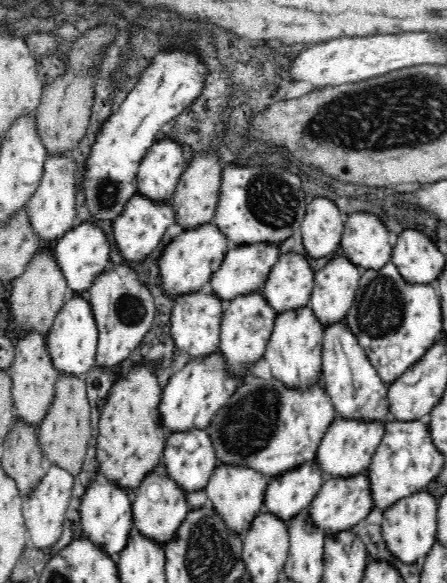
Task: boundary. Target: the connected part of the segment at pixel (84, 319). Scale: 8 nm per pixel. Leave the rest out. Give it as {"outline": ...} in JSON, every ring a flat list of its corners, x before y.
{"outline":[[69,297,47,336,46,349,56,371,65,376,82,378,95,367,98,331,87,297]]}

